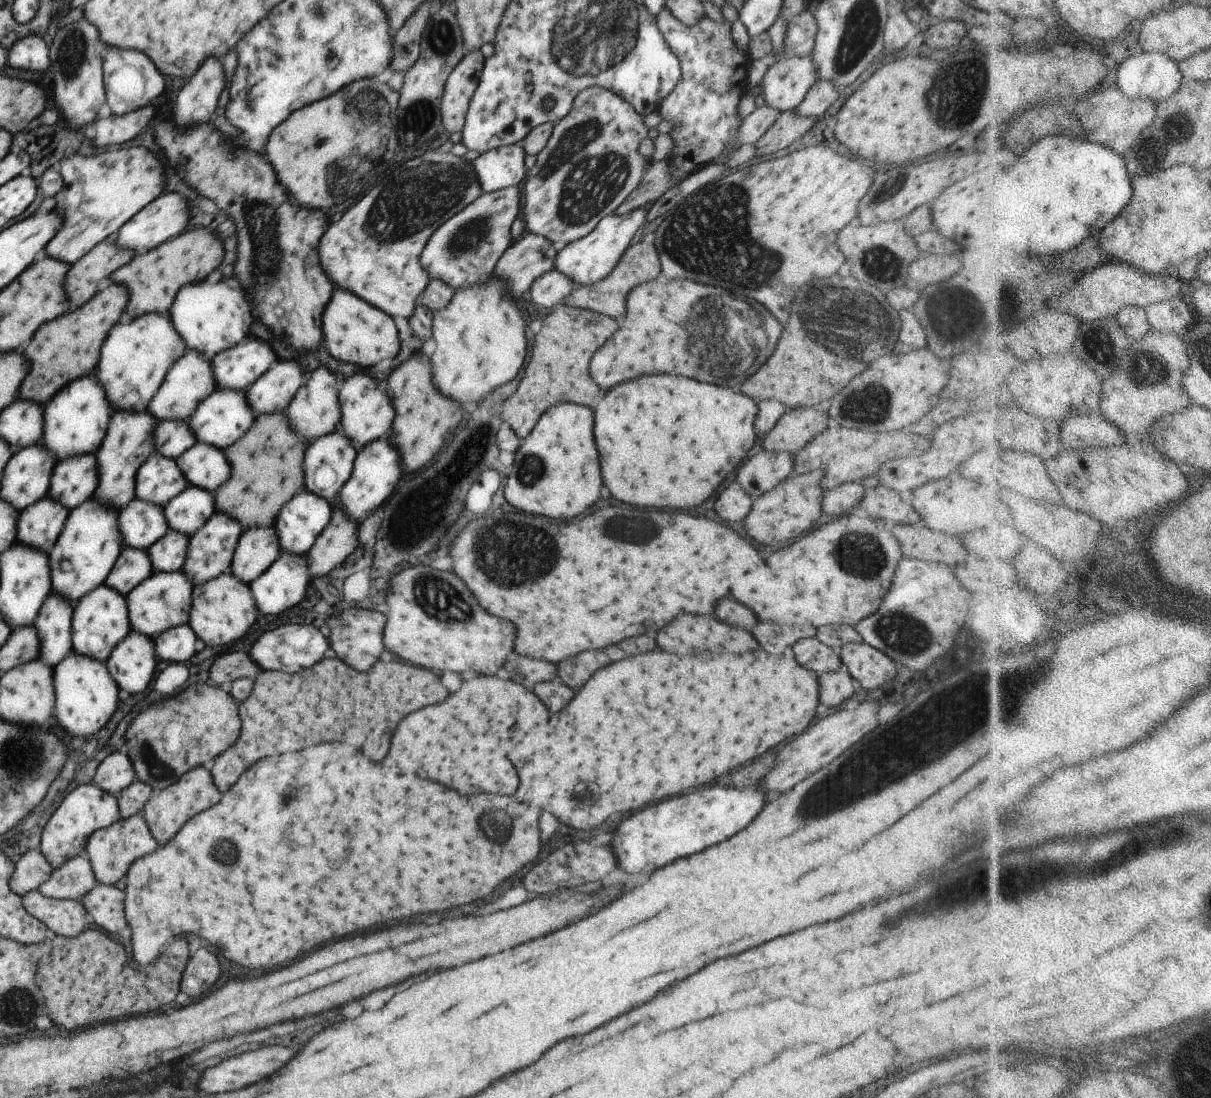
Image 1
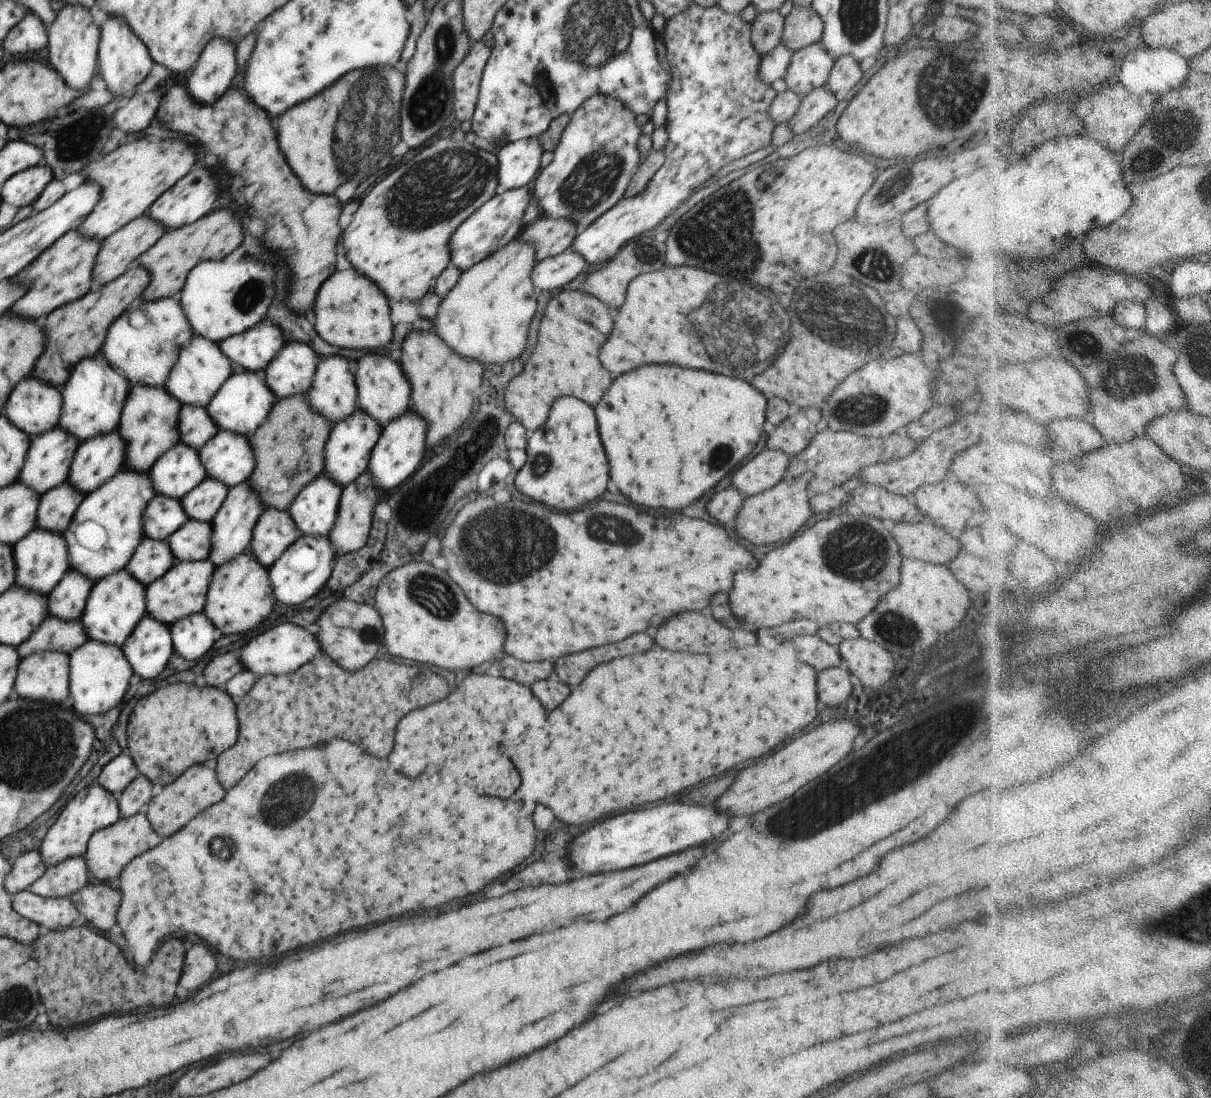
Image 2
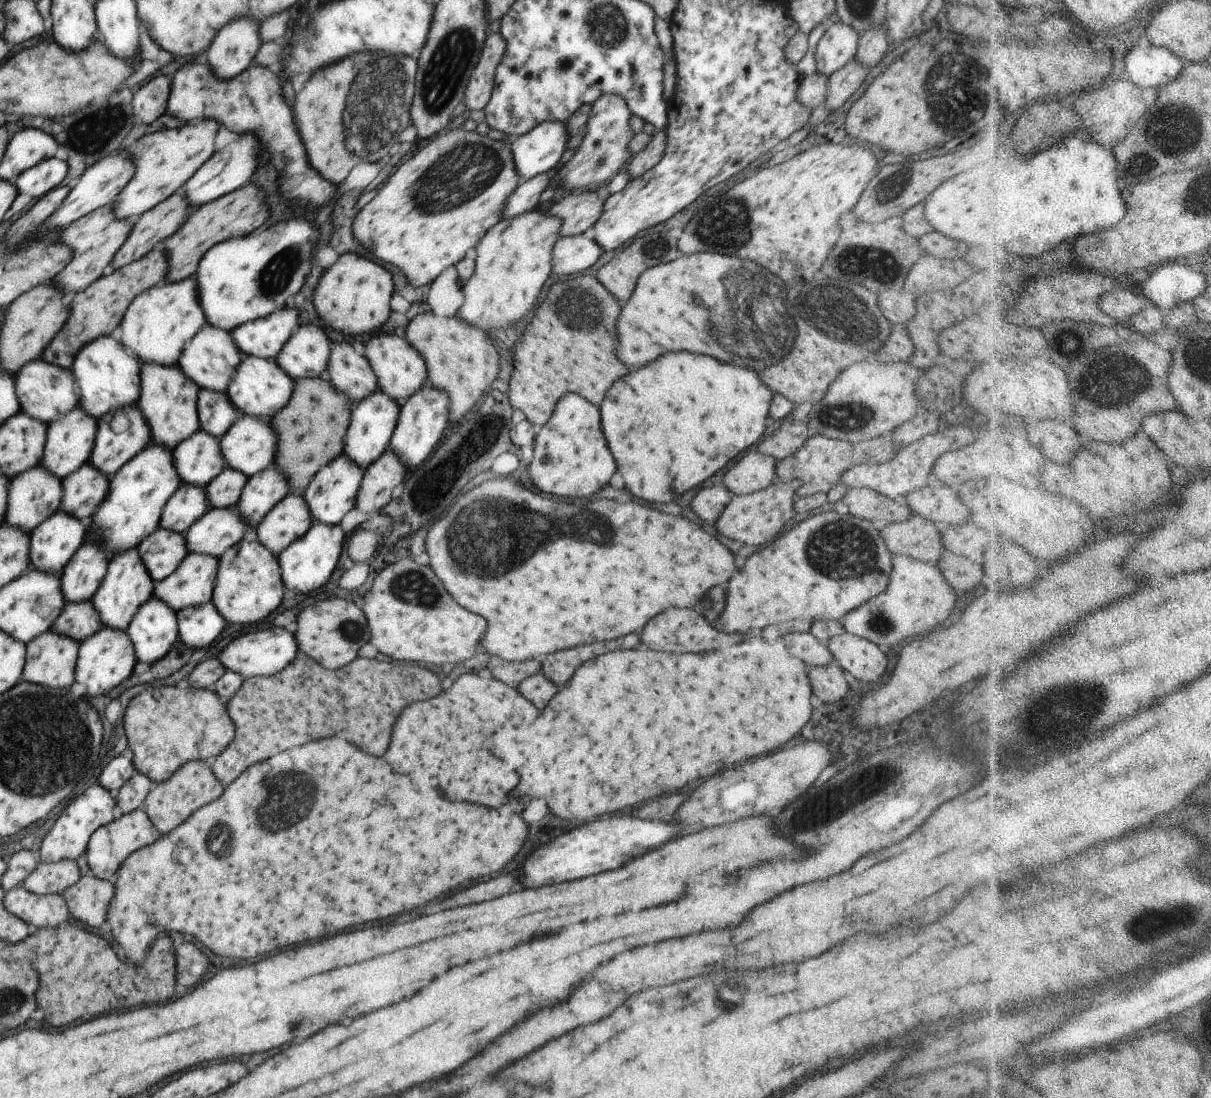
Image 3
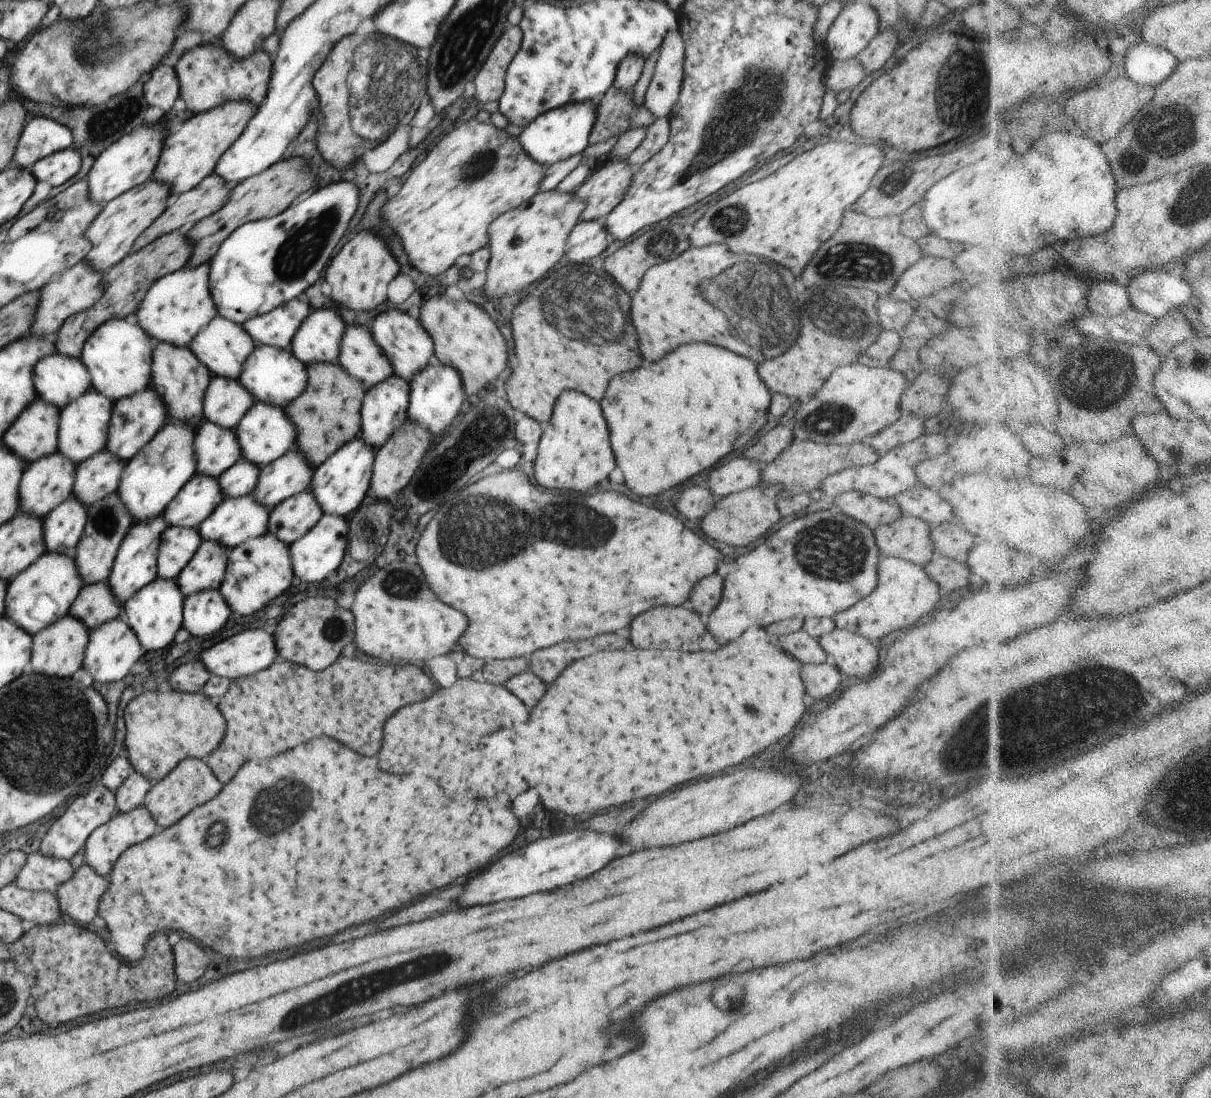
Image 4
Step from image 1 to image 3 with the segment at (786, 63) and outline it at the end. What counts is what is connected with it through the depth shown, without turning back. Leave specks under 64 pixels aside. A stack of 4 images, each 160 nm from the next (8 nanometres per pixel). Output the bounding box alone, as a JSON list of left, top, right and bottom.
[814,21,859,76]

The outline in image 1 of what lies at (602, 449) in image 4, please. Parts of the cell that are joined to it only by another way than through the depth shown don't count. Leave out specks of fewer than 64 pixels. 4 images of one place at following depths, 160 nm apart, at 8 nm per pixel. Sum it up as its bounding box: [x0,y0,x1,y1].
[504,401,602,520]

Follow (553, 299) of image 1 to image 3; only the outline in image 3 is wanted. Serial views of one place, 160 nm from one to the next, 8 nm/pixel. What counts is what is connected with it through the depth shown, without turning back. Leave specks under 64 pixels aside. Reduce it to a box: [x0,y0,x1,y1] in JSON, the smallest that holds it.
[553,233,604,276]

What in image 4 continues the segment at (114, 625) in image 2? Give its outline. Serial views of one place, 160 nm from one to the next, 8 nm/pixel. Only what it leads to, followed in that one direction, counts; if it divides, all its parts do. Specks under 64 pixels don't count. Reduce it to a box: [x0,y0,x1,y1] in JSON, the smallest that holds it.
[109,514,168,604]

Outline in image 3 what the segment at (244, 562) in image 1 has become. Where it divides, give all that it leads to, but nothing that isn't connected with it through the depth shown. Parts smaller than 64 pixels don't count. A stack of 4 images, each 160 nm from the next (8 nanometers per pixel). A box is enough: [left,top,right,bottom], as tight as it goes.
[256,492,313,556]

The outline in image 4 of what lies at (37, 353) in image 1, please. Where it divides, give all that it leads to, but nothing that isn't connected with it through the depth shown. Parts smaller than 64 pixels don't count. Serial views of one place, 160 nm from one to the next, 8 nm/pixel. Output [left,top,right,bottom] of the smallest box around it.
[55,231,193,357]

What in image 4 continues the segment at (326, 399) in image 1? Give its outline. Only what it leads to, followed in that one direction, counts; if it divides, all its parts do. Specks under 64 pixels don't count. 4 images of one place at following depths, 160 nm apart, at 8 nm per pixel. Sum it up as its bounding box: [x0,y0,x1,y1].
[338,325,393,392]

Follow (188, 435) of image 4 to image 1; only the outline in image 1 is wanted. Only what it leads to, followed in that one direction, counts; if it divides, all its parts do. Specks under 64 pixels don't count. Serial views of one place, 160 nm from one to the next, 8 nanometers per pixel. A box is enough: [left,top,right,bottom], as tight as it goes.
[50,496,125,603]

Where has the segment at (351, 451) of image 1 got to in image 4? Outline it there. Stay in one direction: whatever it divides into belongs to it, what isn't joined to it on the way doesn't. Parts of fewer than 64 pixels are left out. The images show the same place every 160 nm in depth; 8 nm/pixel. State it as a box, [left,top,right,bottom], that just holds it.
[360,375,409,450]

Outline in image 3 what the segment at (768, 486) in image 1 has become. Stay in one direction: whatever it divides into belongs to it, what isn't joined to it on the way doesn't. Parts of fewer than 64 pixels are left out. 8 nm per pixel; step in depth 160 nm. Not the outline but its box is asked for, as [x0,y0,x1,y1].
[722,450,777,495]

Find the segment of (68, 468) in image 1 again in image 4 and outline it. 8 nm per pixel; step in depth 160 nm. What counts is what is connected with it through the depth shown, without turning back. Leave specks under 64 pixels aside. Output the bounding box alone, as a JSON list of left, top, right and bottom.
[106,383,168,462]

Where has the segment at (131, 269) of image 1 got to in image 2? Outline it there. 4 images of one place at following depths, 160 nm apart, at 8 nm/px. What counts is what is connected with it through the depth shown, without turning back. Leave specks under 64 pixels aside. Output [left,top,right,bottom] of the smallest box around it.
[136,208,244,301]

